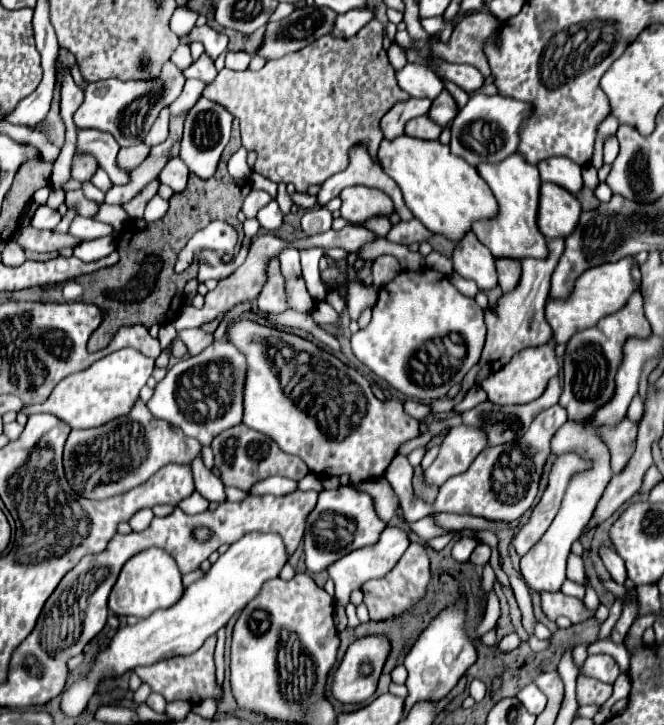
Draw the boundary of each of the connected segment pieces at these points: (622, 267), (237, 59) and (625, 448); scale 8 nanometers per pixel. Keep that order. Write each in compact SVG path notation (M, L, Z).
M626 257L626 259L620 259L618 263L602 263L600 267L590 267L576 279L574 289L568 295L568 299L548 297L544 313L546 313L548 325L552 327L556 343L566 343L572 333L596 325L602 317L616 313L618 309L622 309L626 305L628 297L638 287L630 275L632 263L634 263L634 259Z
M228 51L225 57L225 66L235 71L244 71L248 68L252 55L243 51Z
M624 417L624 421L620 421L620 425L612 425L600 427L600 439L608 445L610 449L610 463L612 463L612 471L620 473L628 459L634 453L634 445L636 445L636 433L638 433L638 423L630 421L628 417Z

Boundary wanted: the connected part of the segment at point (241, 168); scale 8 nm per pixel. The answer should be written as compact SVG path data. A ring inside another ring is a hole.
M240 147L228 161L228 171L232 173L234 179L248 179L250 177L250 167L246 165L246 149Z

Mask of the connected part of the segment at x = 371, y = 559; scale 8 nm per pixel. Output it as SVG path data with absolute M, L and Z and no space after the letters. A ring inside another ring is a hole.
M386 527L384 533L380 533L380 541L376 541L376 545L368 545L364 549L356 549L344 557L340 557L340 561L328 565L328 575L330 579L334 581L336 585L336 603L346 607L346 603L350 601L350 593L354 589L360 589L366 581L370 579L378 579L378 577L384 577L400 559L400 555L404 555L404 551L408 549L410 541L408 541L408 535L398 529L398 527Z

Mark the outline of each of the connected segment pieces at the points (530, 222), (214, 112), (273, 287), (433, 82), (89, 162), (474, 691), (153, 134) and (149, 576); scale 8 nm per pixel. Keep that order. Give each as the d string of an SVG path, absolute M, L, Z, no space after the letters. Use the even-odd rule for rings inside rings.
M514 153L512 157L500 161L500 165L476 165L476 171L488 183L498 201L496 217L488 221L476 221L476 225L472 225L476 237L490 249L494 257L514 257L514 259L546 257L548 255L546 239L536 225L538 195L540 195L538 169L530 165L520 153Z
M200 97L198 103L186 115L180 159L198 177L212 177L212 173L216 173L216 167L218 167L218 161L220 161L220 153L224 151L224 147L226 147L226 143L230 139L232 119L234 117L228 113L228 109L224 109L224 107L216 105L216 103L208 103L208 99L204 99L204 97Z
M272 259L268 265L268 281L258 297L258 307L268 313L282 313L288 309L284 293L284 277L280 273L278 259Z
M406 63L400 71L396 71L396 81L410 97L434 99L444 89L440 77L422 63Z
M74 153L71 176L78 181L90 181L98 168L97 161L90 155L79 156Z
M474 679L470 683L468 690L470 696L475 700L476 703L478 703L485 697L487 688L482 681Z
M164 109L164 111L160 113L160 117L158 117L156 123L152 125L150 133L146 135L144 145L154 147L154 145L158 145L158 143L164 143L166 137L168 137L168 109Z
M152 547L136 553L136 557L130 557L124 563L124 569L120 569L120 577L116 579L116 585L112 587L112 593L108 597L108 607L116 615L134 615L142 619L156 609L166 609L174 605L182 597L182 591L182 575L176 561L168 553L164 553L164 549Z

